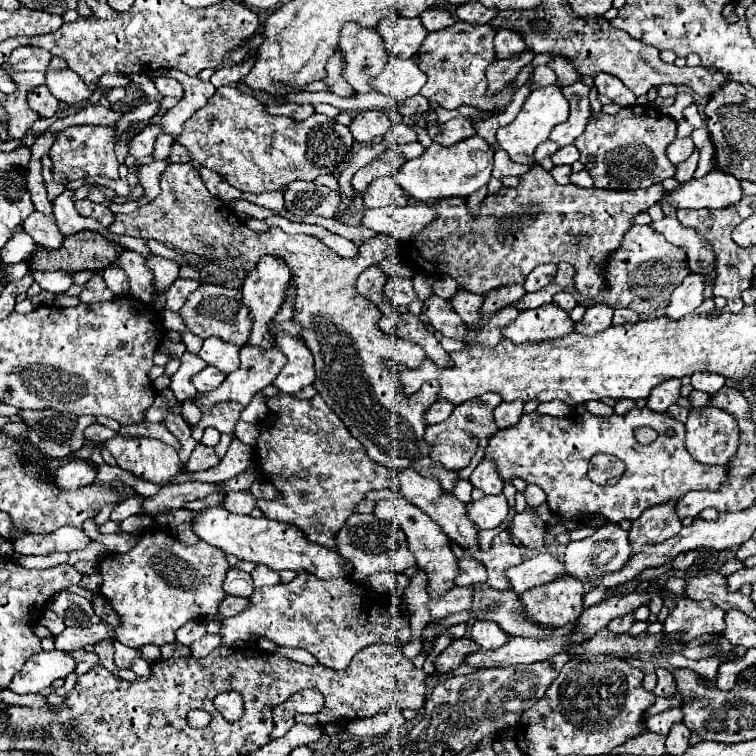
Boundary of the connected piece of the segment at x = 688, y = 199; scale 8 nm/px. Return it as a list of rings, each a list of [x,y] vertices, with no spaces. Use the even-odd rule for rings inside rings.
[[[713,169],[701,179],[681,183],[677,191],[665,193],[665,197],[671,197],[671,203],[675,207],[723,209],[729,205],[737,205],[737,201],[741,201],[743,197],[743,189],[733,175]]]

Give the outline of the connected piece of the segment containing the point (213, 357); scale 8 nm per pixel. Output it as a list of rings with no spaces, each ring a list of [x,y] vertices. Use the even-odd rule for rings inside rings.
[[[209,337],[203,341],[199,357],[223,373],[239,369],[239,347],[229,345],[217,337]]]

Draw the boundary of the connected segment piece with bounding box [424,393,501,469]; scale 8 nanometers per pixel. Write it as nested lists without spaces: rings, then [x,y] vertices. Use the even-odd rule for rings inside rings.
[[[485,393],[477,399],[465,401],[453,409],[453,413],[439,425],[426,427],[424,439],[433,445],[433,459],[441,461],[447,469],[463,469],[471,463],[471,457],[477,451],[477,445],[483,437],[491,437],[497,433],[497,425],[493,421],[493,409],[501,403],[497,393]]]

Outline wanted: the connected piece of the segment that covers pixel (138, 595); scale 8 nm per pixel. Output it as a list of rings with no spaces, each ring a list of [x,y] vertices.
[[[163,531],[145,533],[141,541],[125,555],[109,555],[101,561],[101,593],[111,603],[113,611],[119,615],[119,627],[113,629],[115,639],[127,647],[141,647],[141,645],[165,645],[175,639],[175,631],[183,627],[187,621],[195,619],[207,619],[217,615],[217,607],[225,599],[223,581],[225,573],[229,571],[229,563],[225,559],[225,553],[213,545],[207,545],[205,541],[199,541],[195,545],[183,545],[173,535]]]

